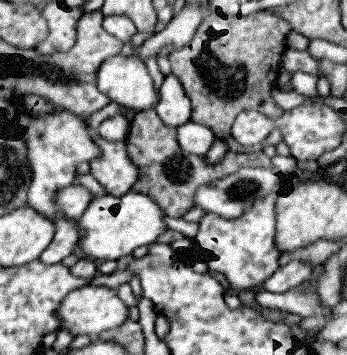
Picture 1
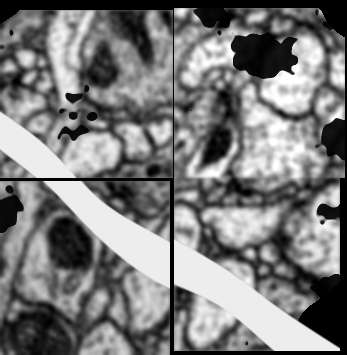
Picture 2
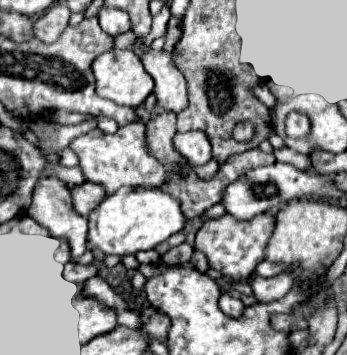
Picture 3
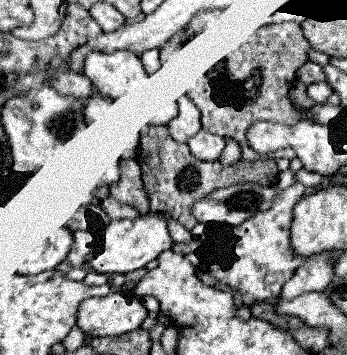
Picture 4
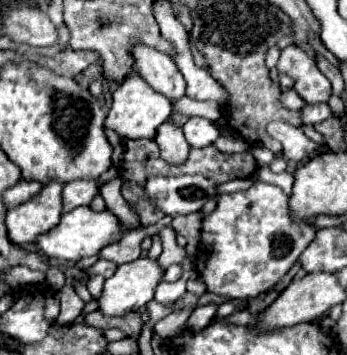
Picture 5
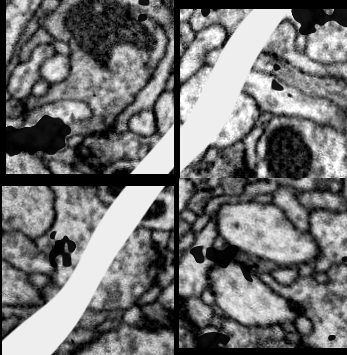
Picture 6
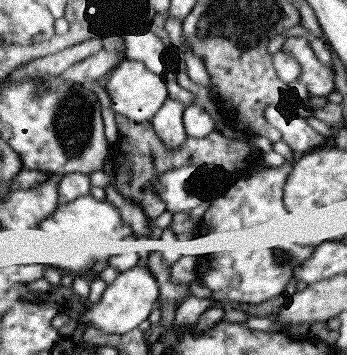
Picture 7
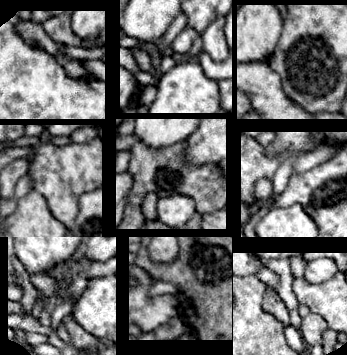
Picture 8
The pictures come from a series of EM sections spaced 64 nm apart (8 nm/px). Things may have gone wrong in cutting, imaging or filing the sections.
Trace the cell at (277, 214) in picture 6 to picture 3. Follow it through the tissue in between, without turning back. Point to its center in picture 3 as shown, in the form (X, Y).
(135, 219)

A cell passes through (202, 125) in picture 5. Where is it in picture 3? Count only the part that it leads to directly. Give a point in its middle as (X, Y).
(195, 146)

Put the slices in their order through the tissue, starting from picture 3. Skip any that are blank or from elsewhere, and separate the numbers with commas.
3, 8, 1, 4, 2, 6, 7, 5

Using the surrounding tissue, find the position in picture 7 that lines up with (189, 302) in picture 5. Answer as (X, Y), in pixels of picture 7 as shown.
(190, 311)

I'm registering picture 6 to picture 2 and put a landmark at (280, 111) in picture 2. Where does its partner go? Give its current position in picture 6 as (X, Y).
(55, 218)

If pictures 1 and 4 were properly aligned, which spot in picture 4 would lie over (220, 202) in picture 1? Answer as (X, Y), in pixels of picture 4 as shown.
(232, 213)

